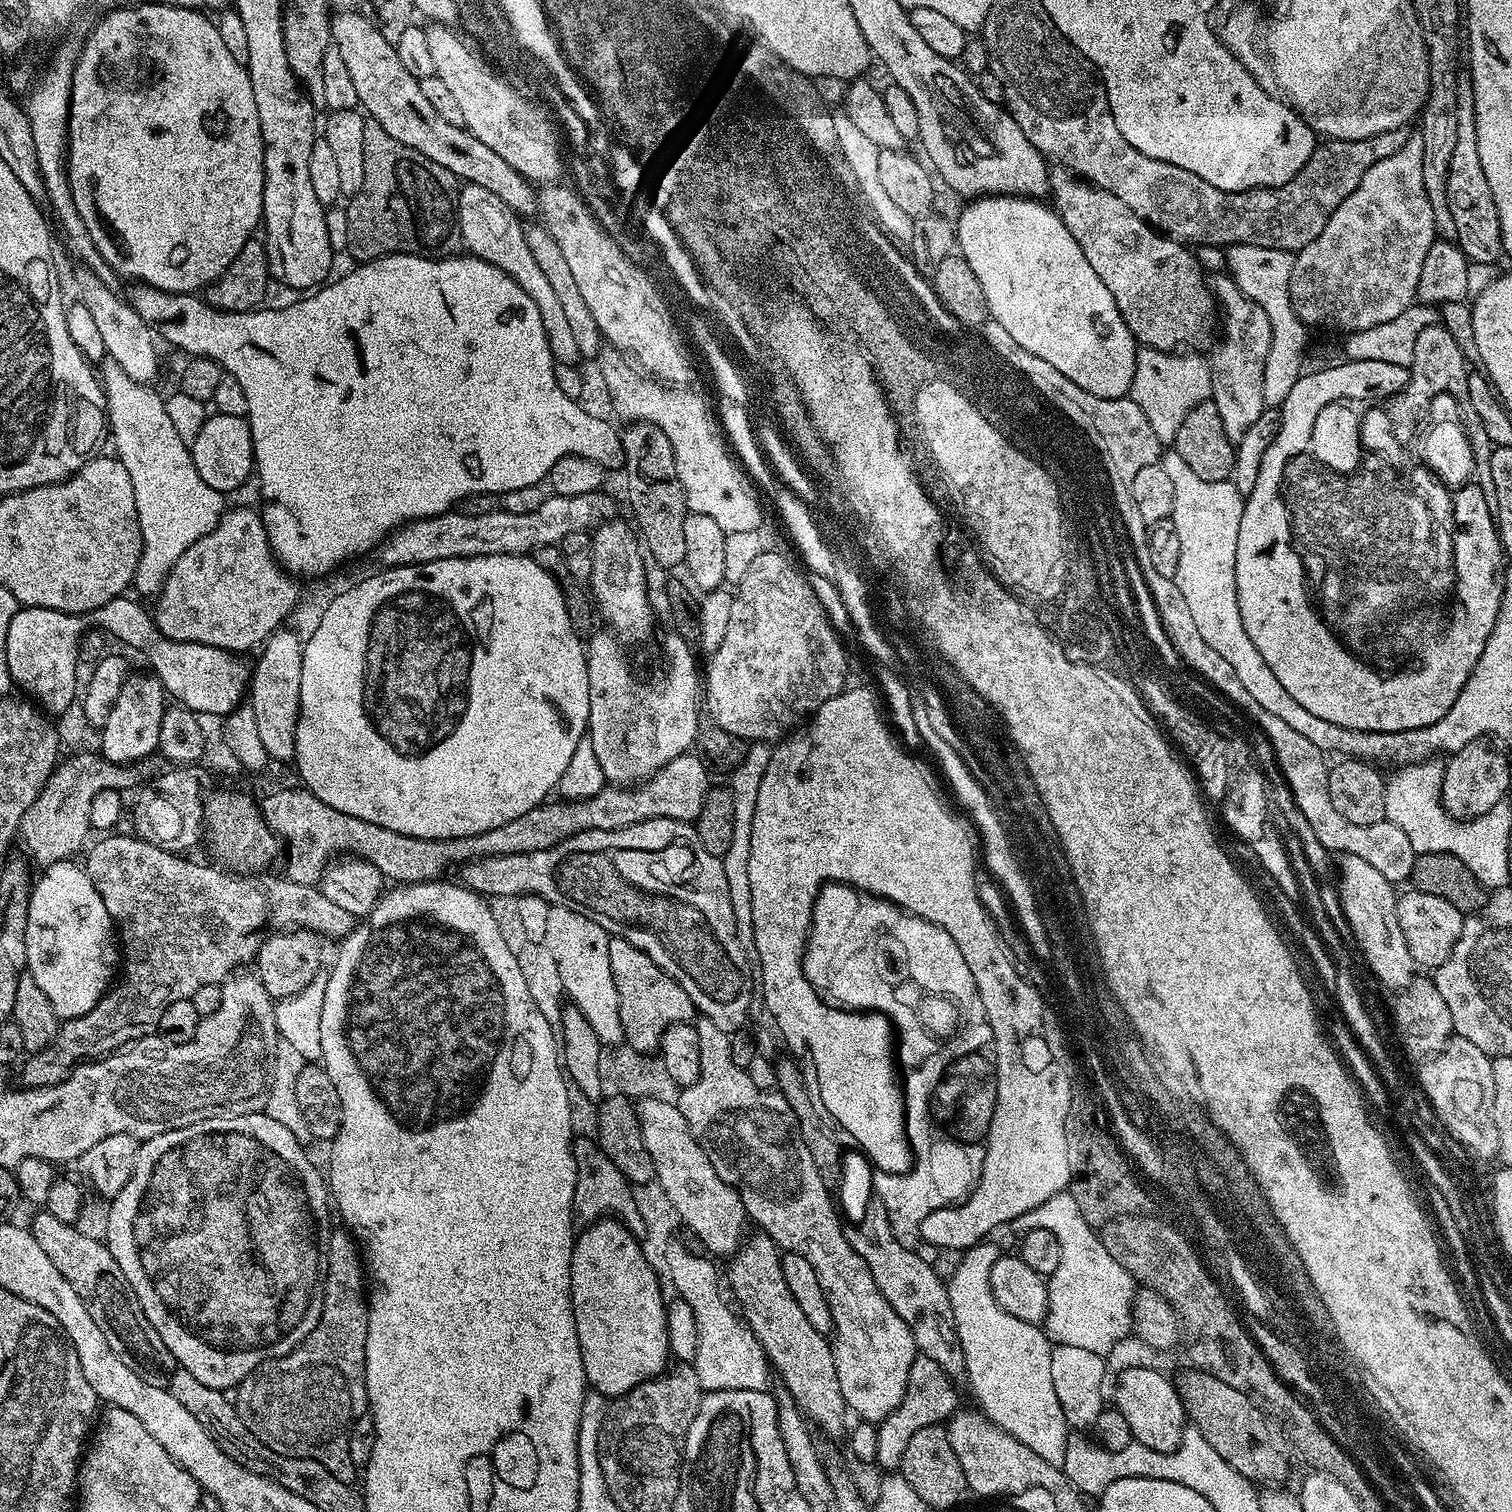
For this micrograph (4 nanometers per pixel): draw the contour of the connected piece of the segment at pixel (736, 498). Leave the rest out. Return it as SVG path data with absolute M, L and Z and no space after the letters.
M615 346L601 347L598 363L600 376L608 387L608 396L617 414L625 416L628 422L658 426L658 430L670 438L688 511L706 514L706 518L722 526L725 534L760 532L765 523L764 512L760 509L761 497L736 459L713 405L708 405L696 392L669 390L661 381L629 363L624 353Z

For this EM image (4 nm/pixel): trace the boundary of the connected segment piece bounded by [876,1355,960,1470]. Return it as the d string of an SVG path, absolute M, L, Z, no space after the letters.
M917 1355L915 1362L910 1366L908 1386L904 1391L904 1401L901 1402L895 1412L891 1412L885 1420L878 1424L878 1454L876 1464L879 1467L896 1470L902 1462L902 1454L906 1454L906 1446L918 1430L935 1424L943 1425L952 1419L958 1411L960 1396L956 1393L957 1385L934 1362L934 1358Z

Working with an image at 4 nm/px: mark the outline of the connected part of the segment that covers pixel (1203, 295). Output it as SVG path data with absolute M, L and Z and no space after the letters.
M1058 163L1049 167L1048 191L1051 207L1064 219L1066 230L1074 234L1074 242L1082 246L1086 262L1090 262L1094 274L1102 278L1106 290L1114 294L1114 302L1137 345L1163 352L1200 350L1196 348L1202 347L1211 338L1212 323L1215 320L1217 323L1218 316L1214 311L1214 297L1208 286L1206 272L1197 260L1195 251L1171 236L1157 232L1138 214L1134 214L1134 210L1130 210L1122 198L1114 198L1114 194L1089 184Z

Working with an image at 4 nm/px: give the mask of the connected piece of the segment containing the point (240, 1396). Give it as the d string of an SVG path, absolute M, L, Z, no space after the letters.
M332 1230L328 1234L326 1271L324 1273L324 1301L322 1302L322 1314L318 1318L318 1326L314 1326L314 1330L310 1330L310 1334L306 1334L304 1341L292 1352L287 1352L285 1356L262 1362L254 1369L235 1389L234 1403L236 1412L242 1418L246 1430L250 1434L254 1434L254 1438L258 1438L258 1442L270 1446L270 1450L274 1450L277 1454L286 1454L294 1458L310 1458L314 1462L326 1466L326 1470L330 1470L330 1474L334 1474L334 1478L338 1478L338 1482L355 1485L358 1480L358 1470L354 1466L354 1462L350 1462L350 1430L354 1426L356 1419L369 1411L368 1391L366 1390L366 1378L364 1377L364 1347L366 1346L366 1330L368 1329L368 1301L366 1299L366 1280L362 1275L361 1249L358 1247L357 1241L351 1232L347 1230L339 1231Z

